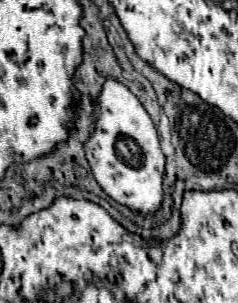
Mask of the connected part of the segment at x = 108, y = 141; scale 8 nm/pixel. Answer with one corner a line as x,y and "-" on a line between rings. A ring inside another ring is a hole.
107,78
99,94
99,114
93,136
85,144
85,154
99,186
119,204
141,214
153,214
163,202
165,156
159,146
155,124
137,96
121,82

